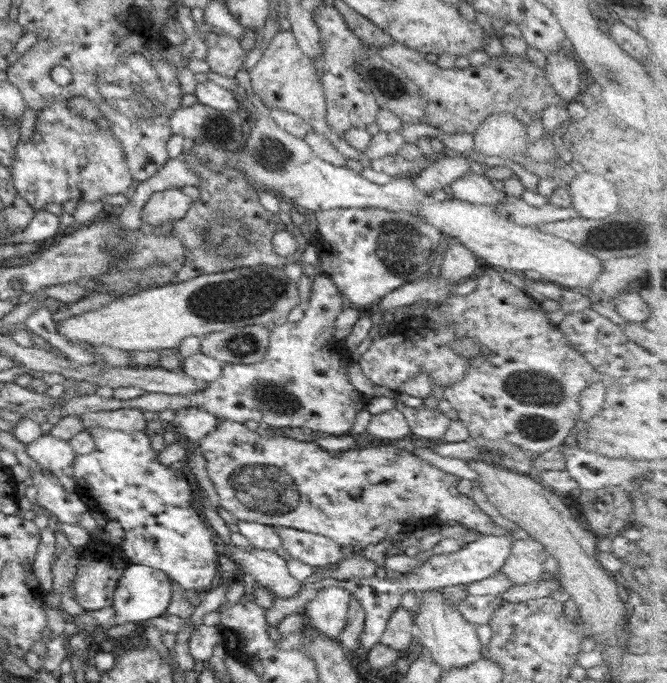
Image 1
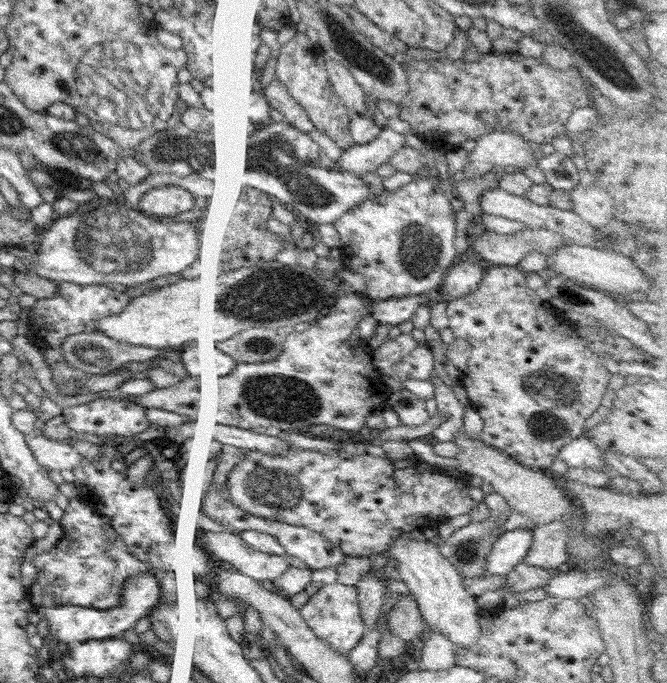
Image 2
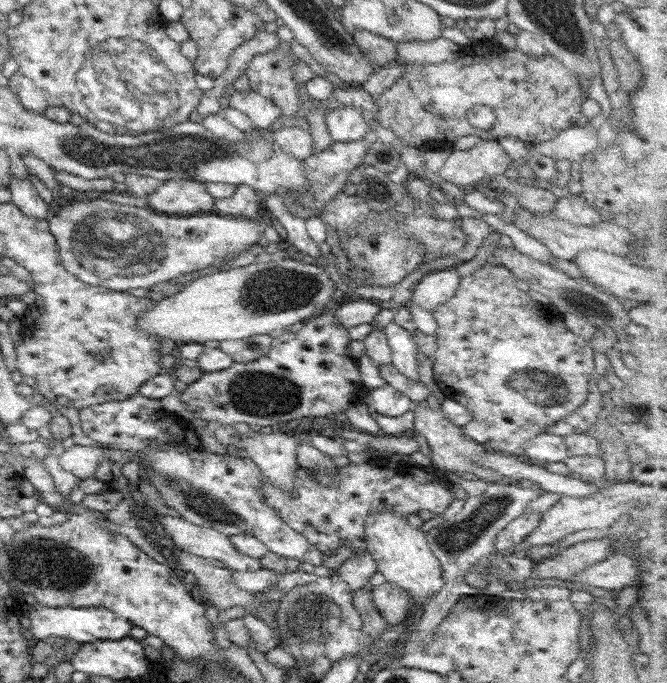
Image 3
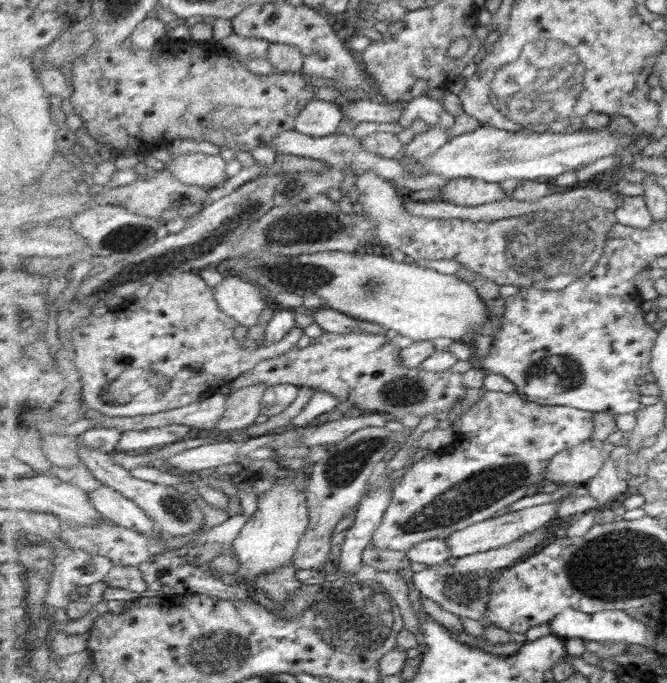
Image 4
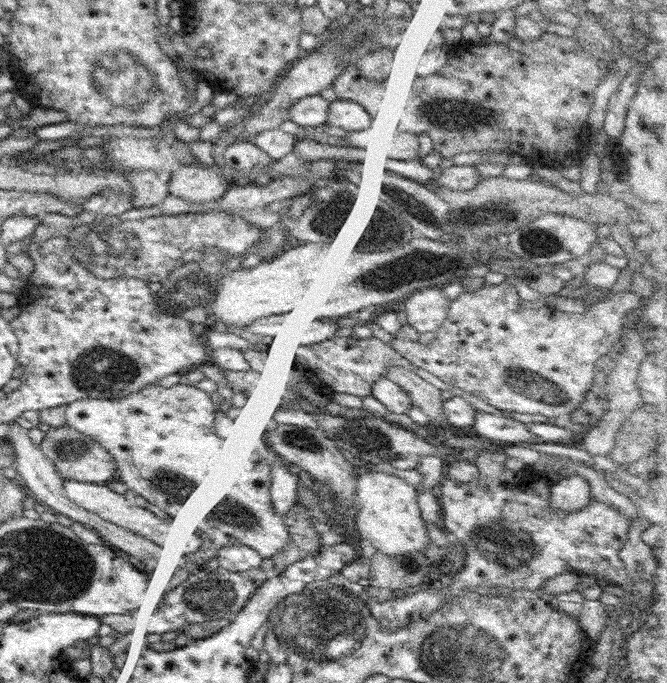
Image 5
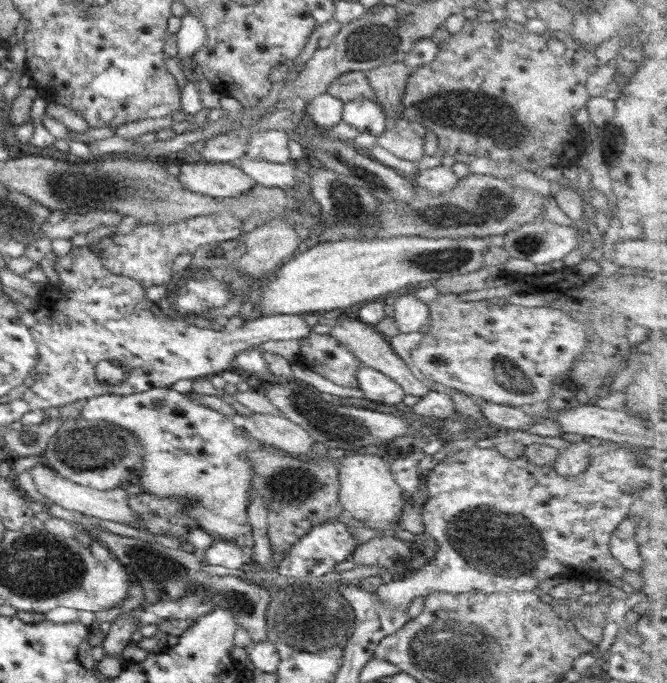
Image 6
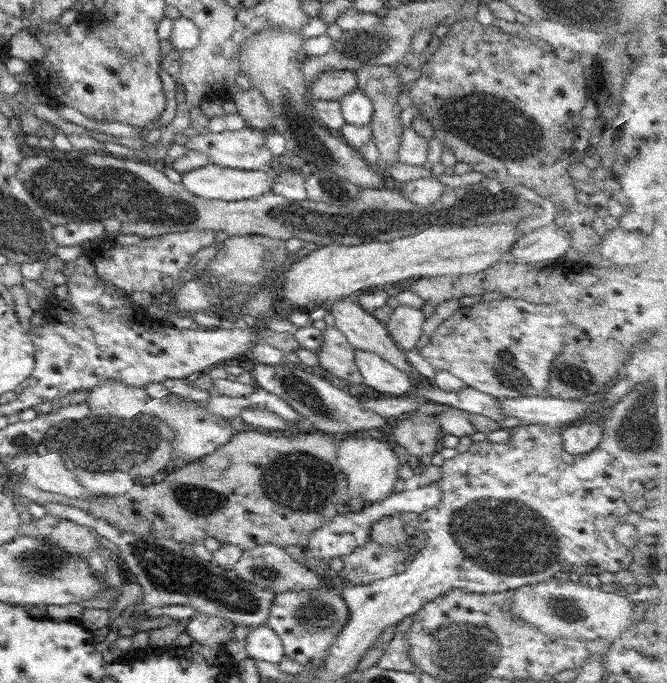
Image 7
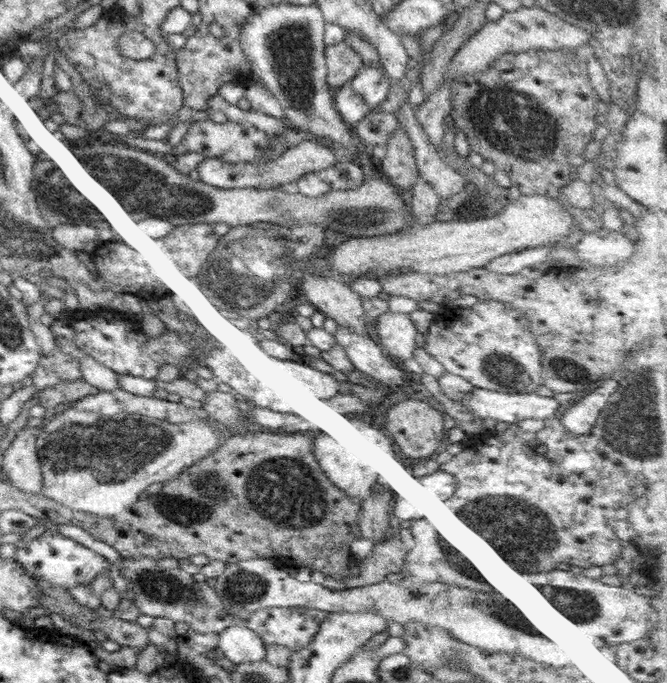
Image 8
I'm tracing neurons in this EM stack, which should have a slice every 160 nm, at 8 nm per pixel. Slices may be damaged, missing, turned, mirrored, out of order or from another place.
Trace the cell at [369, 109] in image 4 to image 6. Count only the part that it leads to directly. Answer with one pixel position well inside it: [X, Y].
[324, 112]

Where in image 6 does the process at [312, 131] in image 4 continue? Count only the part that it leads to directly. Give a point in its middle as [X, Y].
[365, 117]

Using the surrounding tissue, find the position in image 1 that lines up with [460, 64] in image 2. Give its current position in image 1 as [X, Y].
[454, 63]

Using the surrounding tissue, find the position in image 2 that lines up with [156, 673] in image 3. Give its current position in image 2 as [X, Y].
[149, 672]

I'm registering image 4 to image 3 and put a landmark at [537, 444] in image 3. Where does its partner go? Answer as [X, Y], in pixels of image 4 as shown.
[129, 444]

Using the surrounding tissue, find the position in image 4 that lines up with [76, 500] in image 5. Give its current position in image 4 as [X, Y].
[585, 502]

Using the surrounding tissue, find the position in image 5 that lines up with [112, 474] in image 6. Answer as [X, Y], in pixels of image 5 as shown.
[105, 471]

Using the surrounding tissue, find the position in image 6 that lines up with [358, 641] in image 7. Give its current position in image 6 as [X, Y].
[351, 645]

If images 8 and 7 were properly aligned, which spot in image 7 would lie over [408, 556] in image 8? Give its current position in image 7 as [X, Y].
[422, 545]

